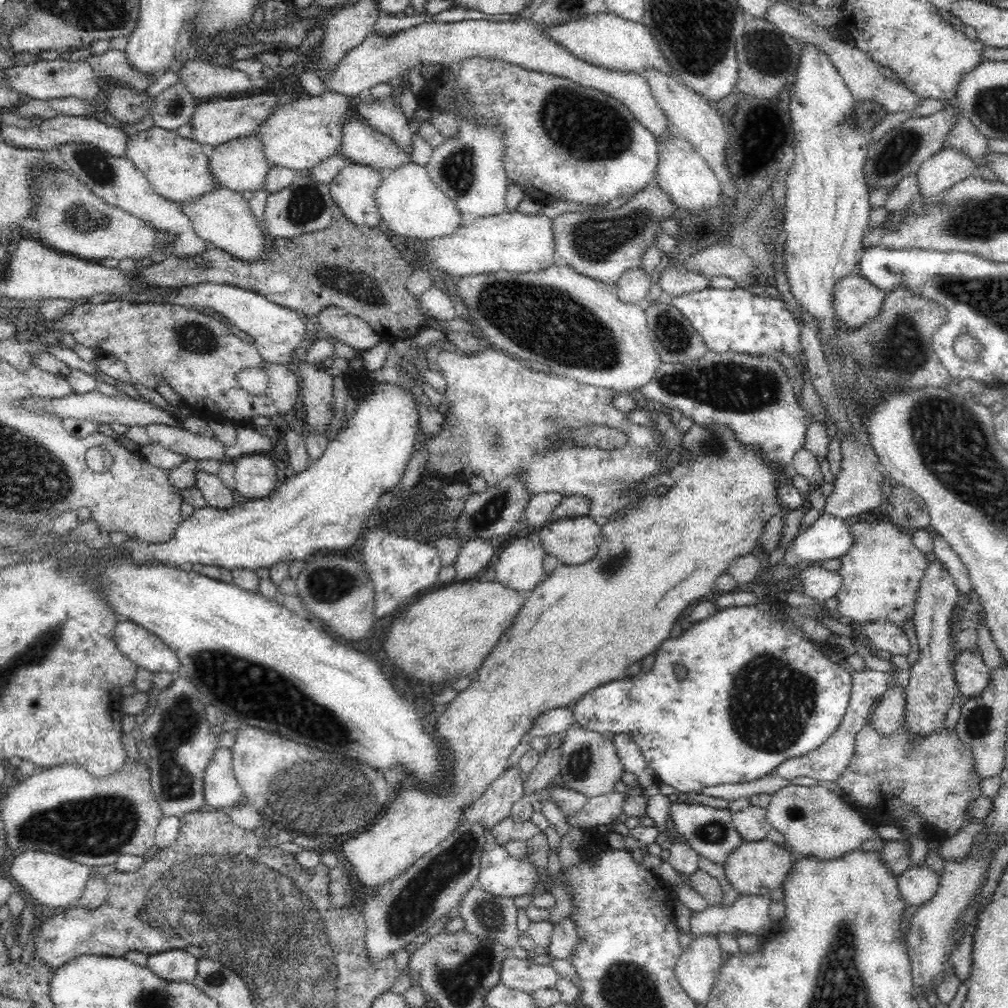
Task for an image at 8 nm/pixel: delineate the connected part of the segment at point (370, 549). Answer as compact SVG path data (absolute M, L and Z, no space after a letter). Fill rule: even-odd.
M380 528L367 529L367 532L367 537L361 544L362 562L375 590L374 618L382 618L402 602L412 598L416 592L422 592L437 583L443 565L436 549L430 544L419 543L408 537L398 537Z

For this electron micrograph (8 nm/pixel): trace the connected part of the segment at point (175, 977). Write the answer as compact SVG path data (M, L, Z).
M182 949L166 950L147 957L148 967L169 982L189 982L196 978L198 958Z

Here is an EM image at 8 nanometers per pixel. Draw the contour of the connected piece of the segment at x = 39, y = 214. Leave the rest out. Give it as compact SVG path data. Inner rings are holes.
M65 167L62 170L54 170L52 174L48 172L42 178L36 176L36 191L38 191L38 198L34 200L36 201L34 217L40 227L36 238L45 246L57 248L59 252L64 254L93 262L102 261L104 258L115 258L116 260L126 260L126 258L146 260L146 258L150 258L153 262L157 262L171 256L166 248L170 248L172 242L176 240L174 235L146 226L142 219L136 218L121 208L110 206L83 184L79 184L78 179Z

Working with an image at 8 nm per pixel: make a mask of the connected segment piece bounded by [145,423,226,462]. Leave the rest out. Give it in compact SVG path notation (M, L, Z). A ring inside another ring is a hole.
M164 423L149 424L147 429L151 442L157 442L164 449L170 450L187 460L218 460L225 457L225 445L216 437L190 432L166 426Z

